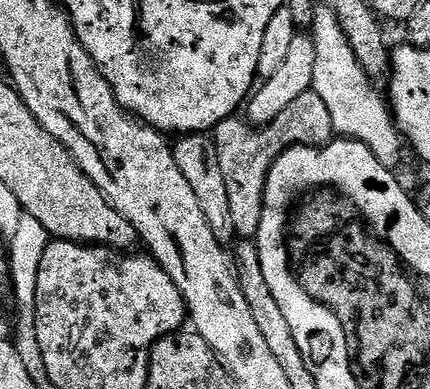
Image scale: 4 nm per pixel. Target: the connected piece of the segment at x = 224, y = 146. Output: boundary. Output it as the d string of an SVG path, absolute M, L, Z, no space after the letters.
M313 89L301 93L293 105L288 105L262 129L243 131L244 120L240 119L232 117L218 123L213 138L221 161L221 173L225 177L225 189L229 193L229 213L233 213L236 236L240 240L251 241L259 232L267 174L278 155L290 147L324 147L332 142L335 130L325 101L321 101Z

